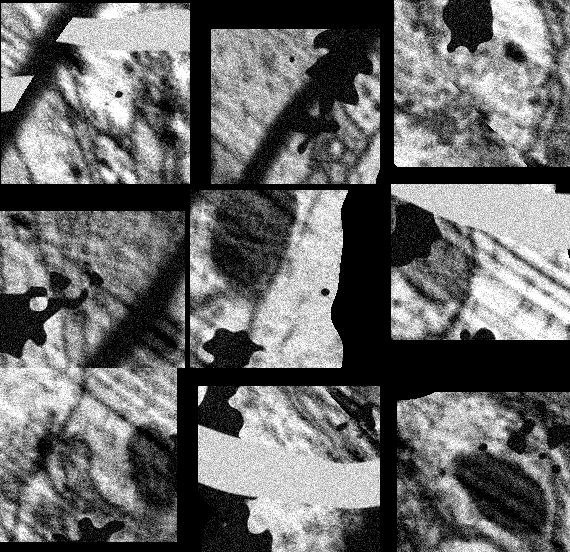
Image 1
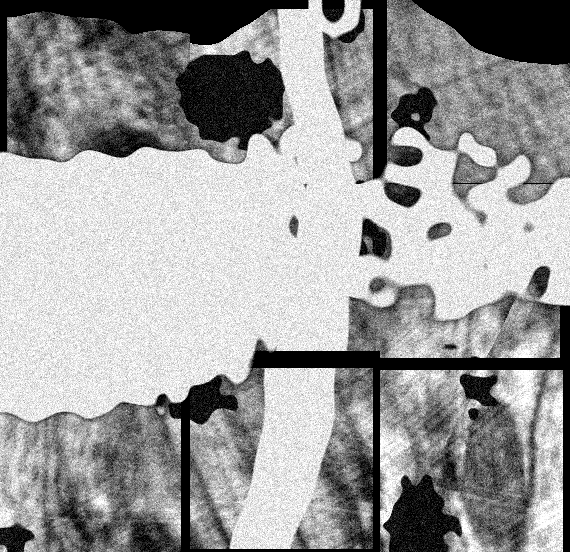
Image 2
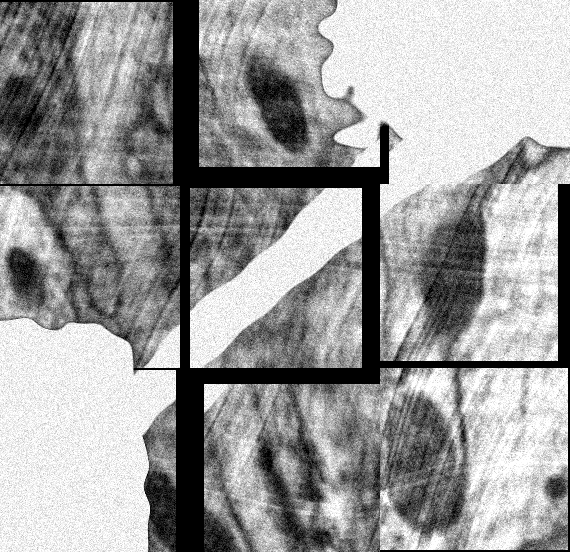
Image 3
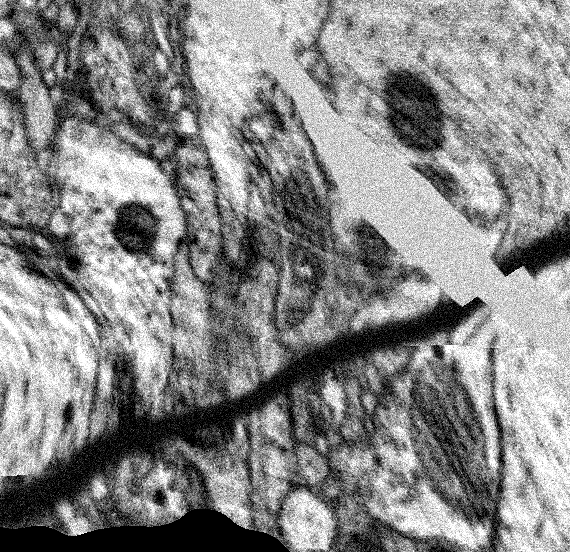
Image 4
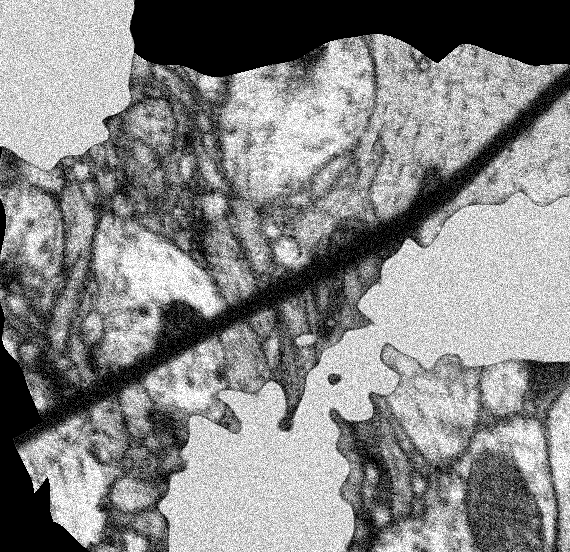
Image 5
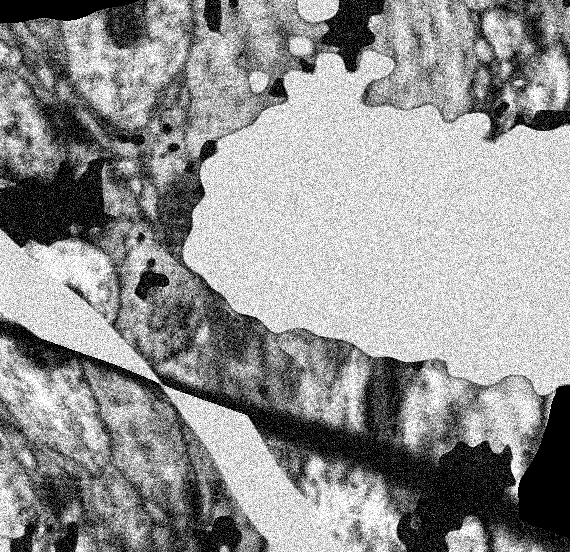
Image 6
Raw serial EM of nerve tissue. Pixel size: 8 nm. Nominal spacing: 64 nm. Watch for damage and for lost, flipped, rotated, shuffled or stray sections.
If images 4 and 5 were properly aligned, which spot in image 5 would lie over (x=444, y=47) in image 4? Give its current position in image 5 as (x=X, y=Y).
(x=462, y=143)

